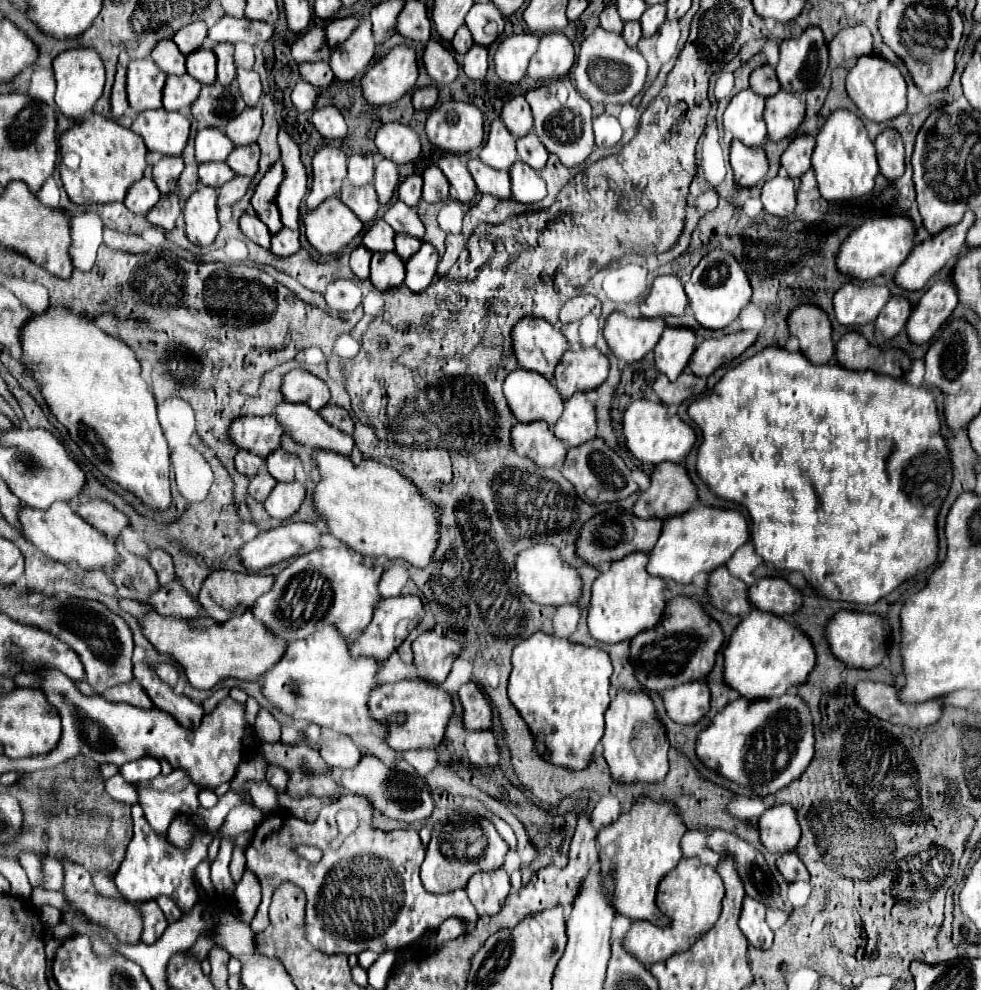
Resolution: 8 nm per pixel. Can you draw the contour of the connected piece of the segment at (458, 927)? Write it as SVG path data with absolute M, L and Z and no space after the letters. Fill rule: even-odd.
M448 919L448 921L438 929L438 935L436 935L436 947L440 949L446 941L456 939L458 935L462 935L462 923L460 923L458 919Z

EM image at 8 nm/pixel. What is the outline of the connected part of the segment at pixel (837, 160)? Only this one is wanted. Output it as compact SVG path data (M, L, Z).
M838 109L830 113L820 133L816 135L812 169L818 179L818 189L822 197L828 201L850 201L874 189L874 179L880 173L876 161L876 149L858 115L854 115L848 109Z

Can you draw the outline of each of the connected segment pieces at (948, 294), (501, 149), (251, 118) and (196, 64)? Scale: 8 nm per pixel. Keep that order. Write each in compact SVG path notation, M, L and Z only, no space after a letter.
M940 279L936 281L924 295L922 299L918 301L918 307L912 311L910 319L908 319L908 337L914 341L914 343L926 343L934 337L934 333L946 323L946 319L952 315L952 311L956 309L958 305L958 293L956 293L956 287L952 283L952 279Z
M498 117L494 119L488 139L484 147L480 149L480 159L482 163L494 167L494 169L504 169L508 171L514 161L518 159L516 155L516 137L506 129L504 121Z
M246 107L238 117L230 121L230 125L226 125L224 131L236 145L254 143L262 131L262 107Z
M200 47L194 53L186 55L186 69L188 75L198 79L200 83L214 83L216 81L216 57L212 49Z

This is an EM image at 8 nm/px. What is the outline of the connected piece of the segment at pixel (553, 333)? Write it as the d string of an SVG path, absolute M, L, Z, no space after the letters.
M524 317L512 331L514 353L520 367L554 379L554 369L568 349L568 339L542 317Z

